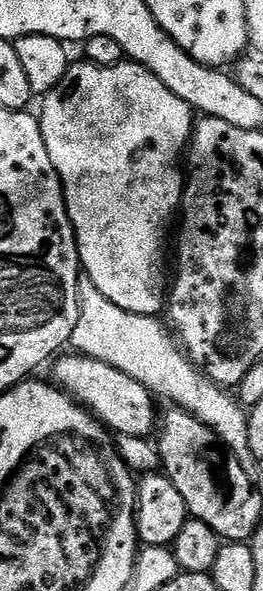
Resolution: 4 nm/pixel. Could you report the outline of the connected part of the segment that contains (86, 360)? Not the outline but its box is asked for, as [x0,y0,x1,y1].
[52,355,159,437]

